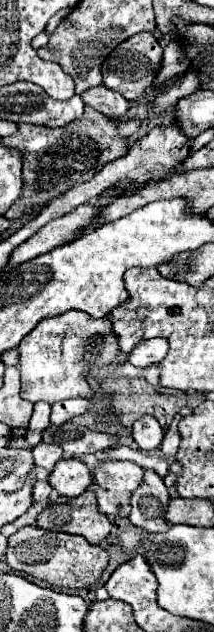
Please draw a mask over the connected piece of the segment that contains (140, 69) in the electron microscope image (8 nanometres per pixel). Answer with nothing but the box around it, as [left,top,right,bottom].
[101,32,163,102]

